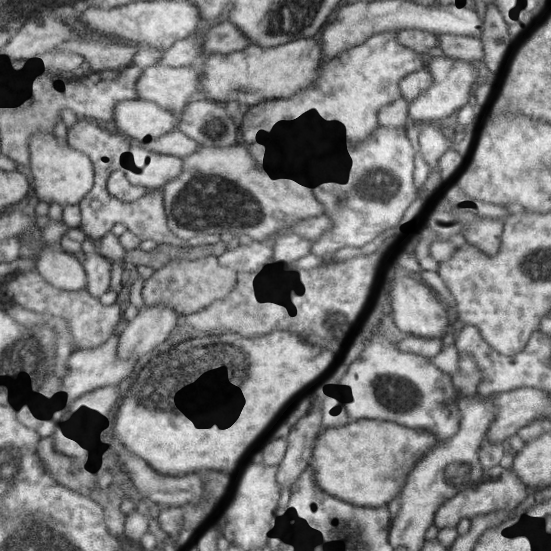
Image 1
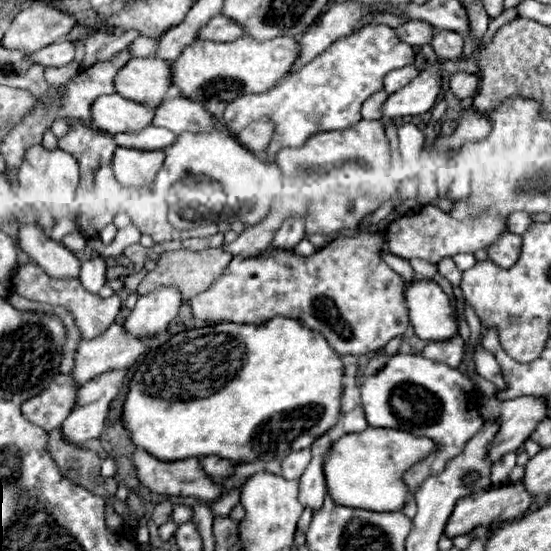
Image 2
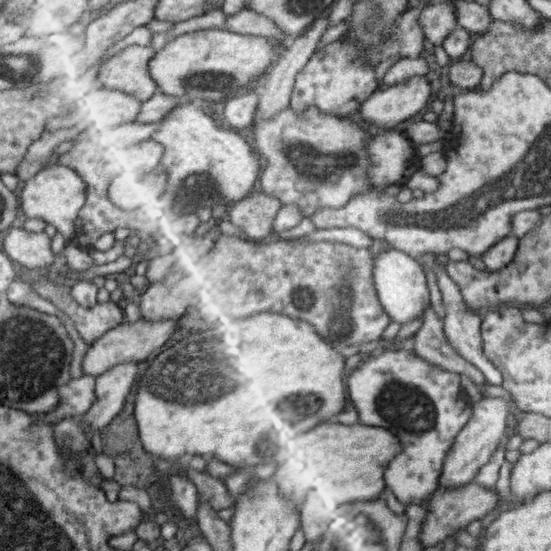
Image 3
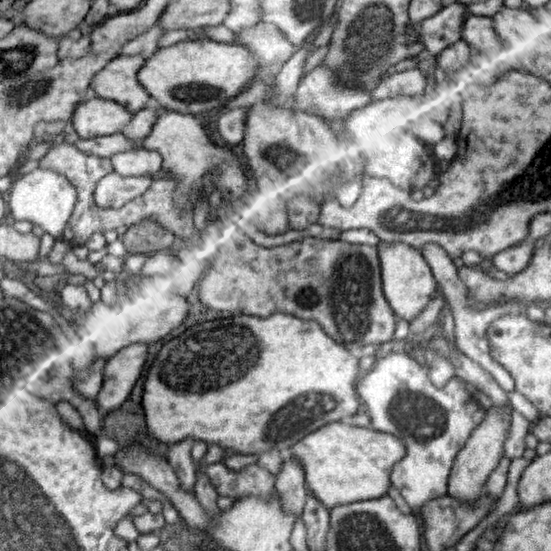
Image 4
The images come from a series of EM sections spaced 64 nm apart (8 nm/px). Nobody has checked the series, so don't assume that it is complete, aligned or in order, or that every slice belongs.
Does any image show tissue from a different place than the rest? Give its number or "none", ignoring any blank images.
none

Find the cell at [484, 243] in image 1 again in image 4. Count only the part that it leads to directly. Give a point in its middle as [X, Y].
[515, 261]

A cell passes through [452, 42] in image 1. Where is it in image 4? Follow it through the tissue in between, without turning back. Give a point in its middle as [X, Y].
[455, 58]

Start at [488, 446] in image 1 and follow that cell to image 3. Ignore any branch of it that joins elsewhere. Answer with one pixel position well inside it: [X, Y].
[487, 477]

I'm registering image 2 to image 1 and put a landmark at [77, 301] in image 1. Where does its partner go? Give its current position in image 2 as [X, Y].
[75, 294]

